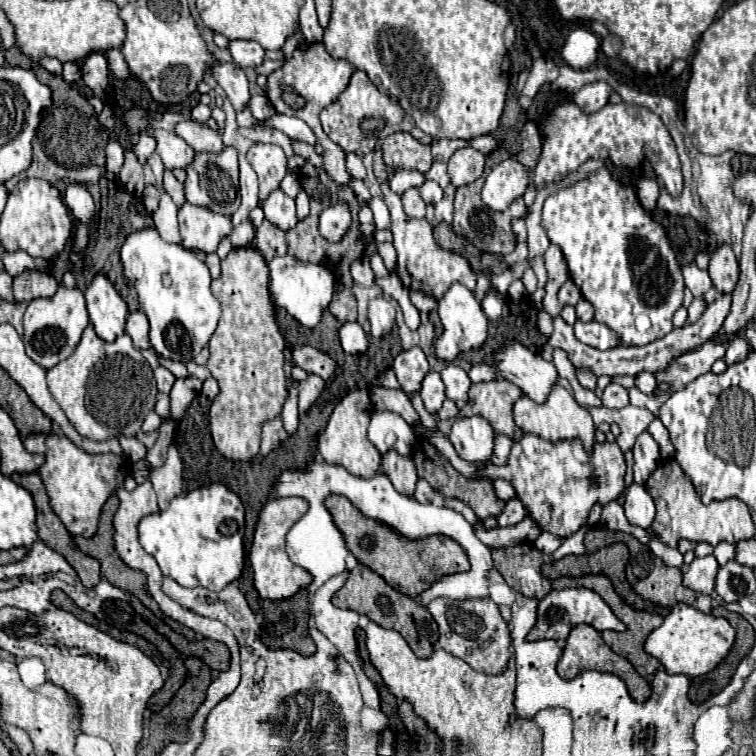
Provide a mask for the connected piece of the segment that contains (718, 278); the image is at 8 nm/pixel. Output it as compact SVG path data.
M719 246L711 254L709 276L719 292L733 292L739 278L739 264L731 246Z

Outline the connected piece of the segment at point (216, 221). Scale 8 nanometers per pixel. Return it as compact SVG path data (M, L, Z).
M185 202L179 208L179 232L185 248L215 253L219 242L231 232L231 218Z

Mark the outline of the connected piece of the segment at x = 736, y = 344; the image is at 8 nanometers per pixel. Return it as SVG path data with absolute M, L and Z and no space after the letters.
M735 338L735 340L731 342L731 346L727 348L727 354L725 354L727 366L731 366L731 364L735 364L735 362L741 362L743 358L747 358L749 352L751 352L751 346L747 344L747 340L745 340L745 338Z

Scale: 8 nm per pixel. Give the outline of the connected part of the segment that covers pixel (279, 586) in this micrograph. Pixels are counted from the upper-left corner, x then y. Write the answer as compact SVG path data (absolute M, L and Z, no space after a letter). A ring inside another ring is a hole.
M275 498L263 506L255 526L253 546L249 552L249 562L253 566L253 576L255 576L255 590L259 592L261 598L285 600L291 598L299 588L311 584L311 574L295 566L285 552L285 534L305 512L307 512L307 502L303 498Z

